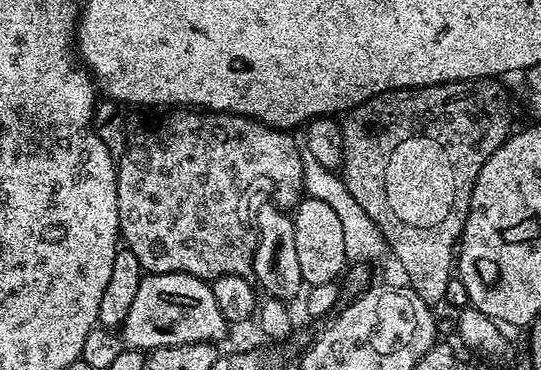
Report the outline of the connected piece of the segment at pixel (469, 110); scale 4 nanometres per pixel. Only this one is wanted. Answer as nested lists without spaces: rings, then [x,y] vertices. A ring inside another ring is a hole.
[[[480,77],[474,81],[448,81],[414,89],[388,89],[386,93],[380,93],[356,105],[354,109],[344,114],[341,121],[345,150],[339,174],[345,181],[352,198],[374,220],[375,226],[382,233],[388,252],[390,254],[393,252],[393,257],[401,264],[402,271],[410,277],[410,281],[407,281],[408,288],[414,289],[417,297],[423,299],[423,303],[431,307],[437,307],[437,304],[449,293],[449,276],[452,278],[455,273],[455,250],[458,248],[461,233],[465,229],[465,220],[471,207],[471,195],[475,191],[475,179],[479,179],[479,171],[483,171],[483,163],[491,159],[493,152],[510,137],[511,130],[514,128],[513,109],[509,106],[509,93],[505,90],[503,82],[504,80],[496,77]]]

